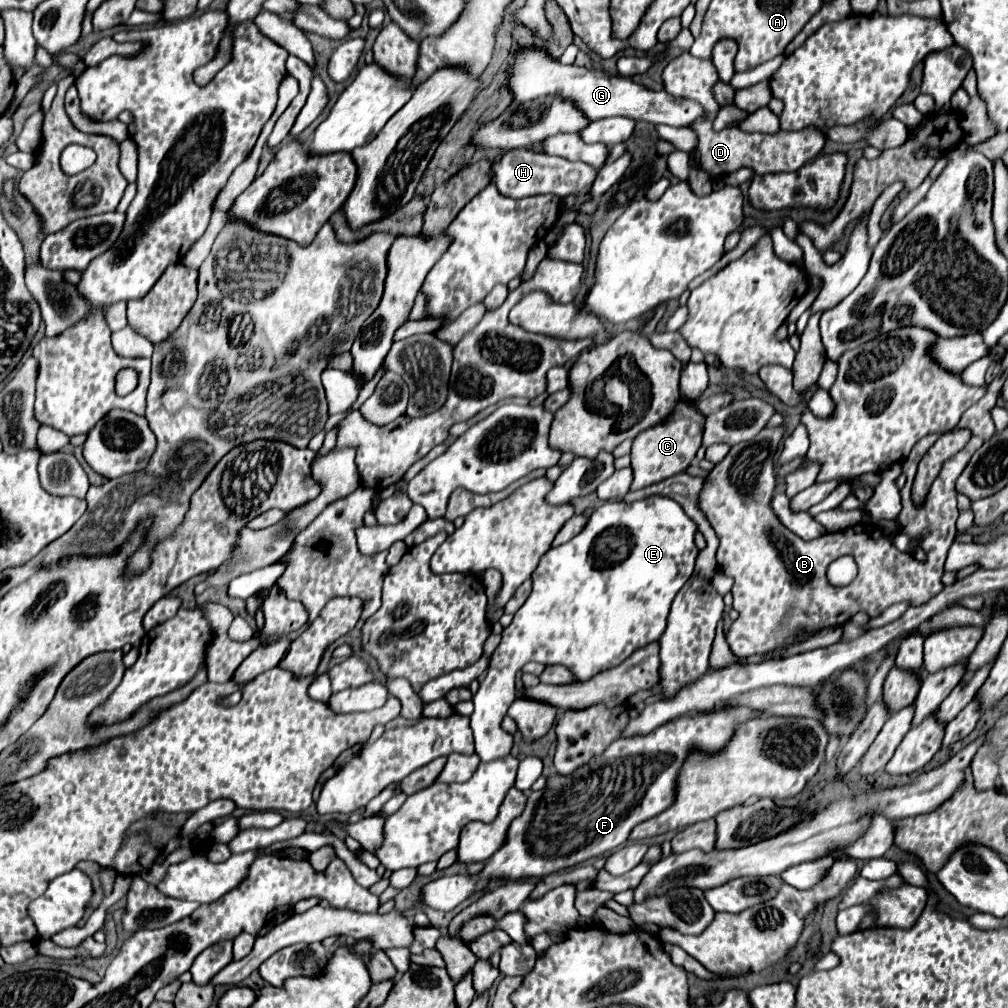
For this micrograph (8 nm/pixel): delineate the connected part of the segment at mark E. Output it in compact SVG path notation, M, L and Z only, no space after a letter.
M648 497L636 503L608 501L594 511L580 535L556 549L550 549L540 559L540 565L532 573L532 593L516 611L516 621L512 619L512 623L502 631L502 641L490 659L488 673L474 695L470 727L474 731L476 755L480 761L494 761L496 757L506 757L512 751L514 739L510 733L500 729L500 723L510 703L516 699L514 675L528 661L544 665L560 663L568 667L576 679L586 681L604 669L620 665L632 655L632 651L660 639L666 629L670 603L694 571L698 555L694 533L696 523L676 501L670 501L670 497Z

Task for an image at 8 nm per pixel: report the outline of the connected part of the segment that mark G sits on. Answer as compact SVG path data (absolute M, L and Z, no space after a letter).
M516 47L508 65L508 89L512 89L512 103L524 103L532 101L536 97L546 97L546 95L556 95L560 99L572 101L576 109L582 109L582 113L590 119L604 119L604 117L630 117L634 121L646 121L646 123L664 123L664 125L674 125L674 127L688 127L698 115L702 115L702 105L690 99L678 99L668 95L666 91L650 91L638 83L634 83L628 77L618 77L618 75L608 75L606 71L596 71L588 67L578 67L578 65L564 65L558 59L554 59L548 49L544 47Z

